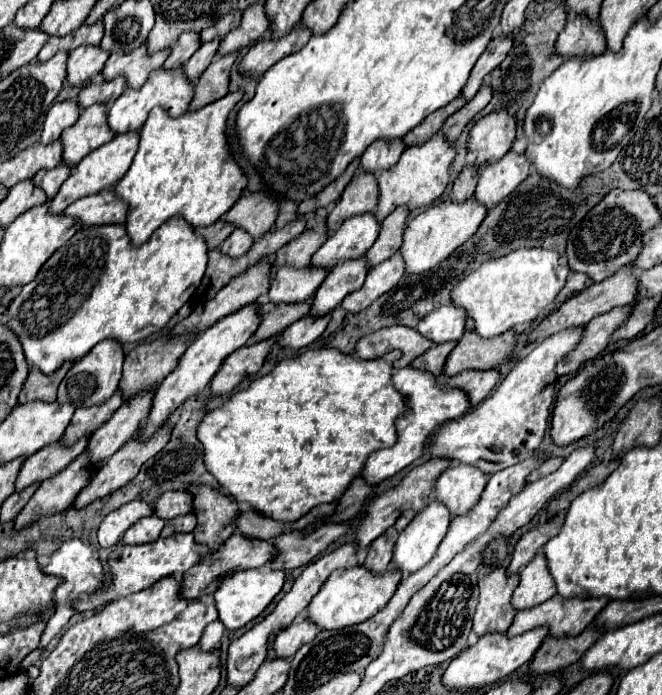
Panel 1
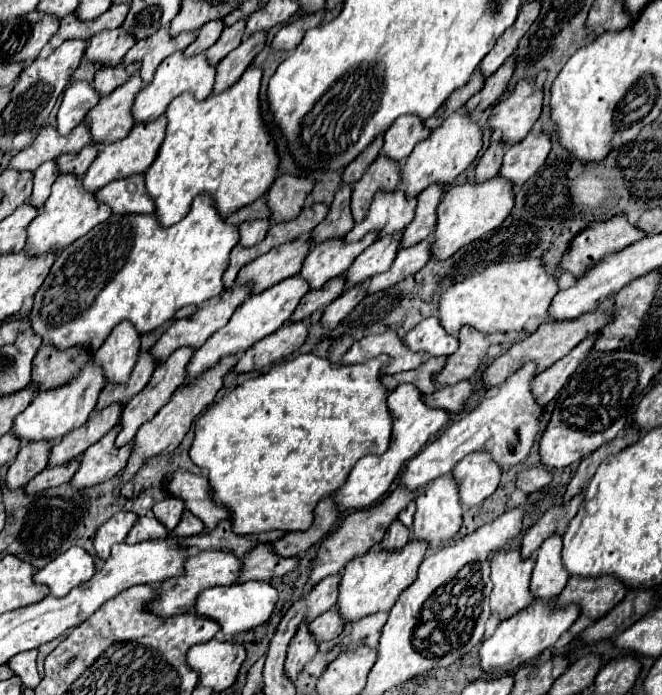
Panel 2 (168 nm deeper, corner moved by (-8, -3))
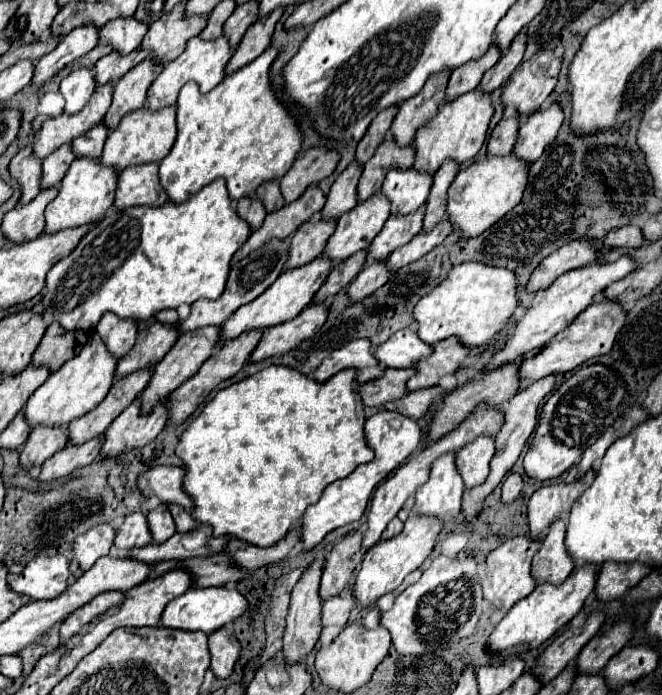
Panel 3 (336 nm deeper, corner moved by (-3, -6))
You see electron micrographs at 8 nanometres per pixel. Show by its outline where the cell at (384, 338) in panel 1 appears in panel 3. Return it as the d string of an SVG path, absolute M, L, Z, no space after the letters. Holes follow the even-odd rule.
M359 338L353 340L345 346L341 346L339 350L331 352L323 364L315 370L313 378L319 382L325 382L327 378L331 378L333 374L337 374L343 368L357 368L357 382L369 382L371 378L379 378L379 374L383 374L383 366L379 366L379 362L375 362L373 352L371 352L371 340L367 338Z

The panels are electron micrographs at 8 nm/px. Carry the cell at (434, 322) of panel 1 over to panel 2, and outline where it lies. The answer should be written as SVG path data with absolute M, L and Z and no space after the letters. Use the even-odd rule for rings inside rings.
M436 317L420 321L402 337L402 341L410 351L422 351L428 357L448 357L456 351L456 337L448 335Z

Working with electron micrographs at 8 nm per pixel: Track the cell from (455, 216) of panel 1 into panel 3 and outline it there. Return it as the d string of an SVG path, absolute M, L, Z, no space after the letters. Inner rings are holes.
M513 154L503 158L479 158L469 168L461 170L447 192L447 216L463 238L475 238L503 218L521 202L527 184L527 164Z

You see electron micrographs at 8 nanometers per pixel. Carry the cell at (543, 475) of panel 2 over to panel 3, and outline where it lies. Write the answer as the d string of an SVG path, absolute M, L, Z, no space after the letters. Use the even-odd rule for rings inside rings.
M511 472L509 476L505 476L505 482L503 482L503 502L513 502L523 490L523 478L521 474L515 474Z

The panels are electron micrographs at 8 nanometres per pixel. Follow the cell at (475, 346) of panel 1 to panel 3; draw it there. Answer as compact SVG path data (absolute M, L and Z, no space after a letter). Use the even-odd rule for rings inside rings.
M455 336L437 342L435 352L417 364L417 374L407 382L407 388L419 390L435 386L441 376L455 374L467 354L469 346L463 346L463 342Z

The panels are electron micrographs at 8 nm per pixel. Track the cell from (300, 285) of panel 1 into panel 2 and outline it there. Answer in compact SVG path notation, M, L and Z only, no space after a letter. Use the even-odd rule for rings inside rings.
M376 231L366 233L356 243L344 243L344 237L334 237L324 243L318 243L312 247L310 255L306 257L300 275L310 283L312 289L324 285L328 279L344 275L348 267L354 263L354 259L374 243L378 237Z

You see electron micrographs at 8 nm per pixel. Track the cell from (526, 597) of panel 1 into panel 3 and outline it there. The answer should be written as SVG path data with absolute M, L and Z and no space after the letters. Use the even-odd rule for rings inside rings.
M555 520L545 538L541 540L541 548L533 558L531 576L537 584L563 584L565 578L575 568L573 560L567 556L565 544L565 520Z

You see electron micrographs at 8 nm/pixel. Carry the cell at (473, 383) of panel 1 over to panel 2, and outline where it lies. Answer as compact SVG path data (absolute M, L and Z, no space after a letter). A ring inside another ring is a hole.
M460 381L456 385L446 385L446 387L436 389L426 399L432 407L444 409L448 413L458 413L458 411L462 411L462 407L464 407L466 399L472 395L472 391L474 391L474 387L470 385L470 381Z

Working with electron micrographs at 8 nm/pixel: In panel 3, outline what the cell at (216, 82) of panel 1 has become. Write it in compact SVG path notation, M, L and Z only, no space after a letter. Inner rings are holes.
M273 10L271 14L259 18L253 26L249 26L239 48L231 56L231 62L227 62L227 74L237 72L239 68L243 68L245 64L249 64L251 60L255 60L259 54L267 50L273 36L273 28L281 16L283 16L283 10Z

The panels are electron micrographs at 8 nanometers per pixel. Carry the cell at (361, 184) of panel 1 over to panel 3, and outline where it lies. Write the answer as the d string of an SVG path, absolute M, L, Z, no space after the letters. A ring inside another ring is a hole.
M387 138L377 148L373 158L363 166L363 174L361 174L361 180L357 184L357 204L379 192L379 188L383 184L383 178L387 176L389 170L411 168L413 158L415 158L413 146L399 148L399 146L395 146L395 142L391 138Z

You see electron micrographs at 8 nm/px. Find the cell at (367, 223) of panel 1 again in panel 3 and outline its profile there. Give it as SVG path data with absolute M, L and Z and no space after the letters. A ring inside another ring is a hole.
M391 170L381 186L381 194L391 204L393 216L407 216L425 204L433 176L417 174L417 170Z

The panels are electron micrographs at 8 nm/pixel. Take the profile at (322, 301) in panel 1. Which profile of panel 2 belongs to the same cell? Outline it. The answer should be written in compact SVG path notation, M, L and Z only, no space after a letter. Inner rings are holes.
M404 229L392 235L380 235L364 253L360 253L356 261L350 265L350 269L346 271L346 287L354 287L378 273L388 271L398 255L402 235Z

